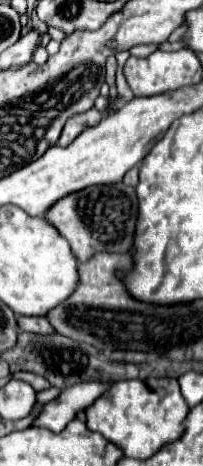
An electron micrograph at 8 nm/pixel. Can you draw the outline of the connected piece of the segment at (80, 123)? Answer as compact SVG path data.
M95 108L83 112L83 114L77 114L77 116L71 116L67 122L65 122L65 128L61 132L61 138L57 144L65 146L69 142L73 142L85 128L91 128L91 126L97 126L97 122L103 118L103 114Z

